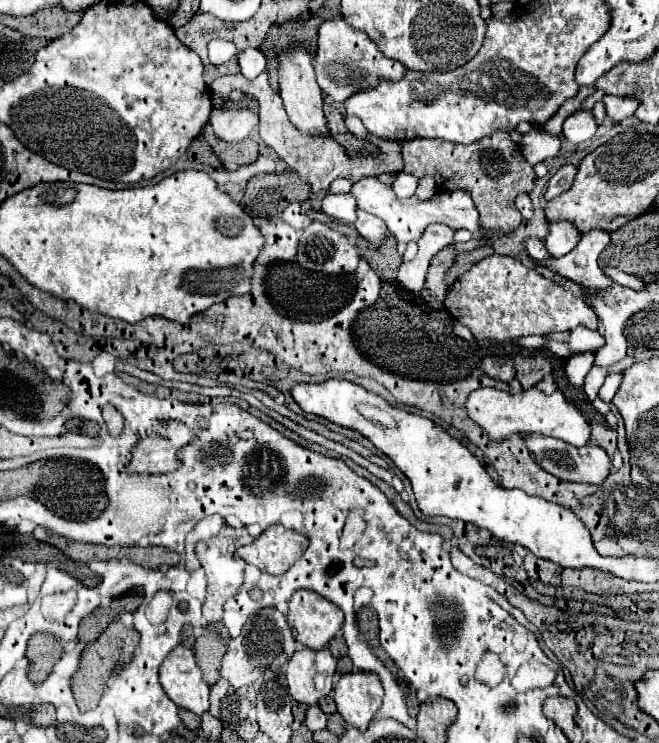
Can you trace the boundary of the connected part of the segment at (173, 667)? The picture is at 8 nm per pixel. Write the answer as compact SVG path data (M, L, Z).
M176 646L168 656L166 656L166 660L162 662L162 666L160 666L160 684L162 684L162 688L164 688L164 692L168 694L168 698L174 702L174 704L178 704L180 708L186 708L186 710L190 710L190 712L194 712L194 714L204 714L206 710L208 710L208 706L210 706L210 702L208 702L208 692L210 692L210 688L208 688L208 684L202 680L202 672L200 672L200 668L198 668L198 664L196 664L196 658L194 658L194 652L190 650L190 648L186 648L186 646Z

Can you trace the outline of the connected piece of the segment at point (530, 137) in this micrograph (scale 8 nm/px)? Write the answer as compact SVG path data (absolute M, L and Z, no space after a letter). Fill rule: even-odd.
M534 128L532 132L528 132L522 138L520 148L522 148L522 154L526 156L526 160L534 166L538 162L544 162L546 158L556 156L556 152L560 148L560 138L550 136L550 134L542 134L538 128Z

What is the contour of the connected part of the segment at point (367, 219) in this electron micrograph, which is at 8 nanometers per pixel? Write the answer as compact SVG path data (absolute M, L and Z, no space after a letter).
M358 210L358 220L356 220L356 230L374 246L374 248L380 248L382 242L384 242L384 236L386 236L386 222L368 214L368 212L362 212Z

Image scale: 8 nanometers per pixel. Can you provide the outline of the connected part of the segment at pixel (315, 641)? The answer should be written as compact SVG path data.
M298 590L292 594L288 624L300 644L312 650L326 648L334 634L342 628L342 622L344 614L334 602L312 590Z

